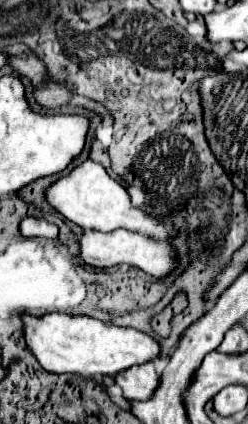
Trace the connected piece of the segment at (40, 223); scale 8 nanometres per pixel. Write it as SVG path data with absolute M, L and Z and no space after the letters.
M25 218L25 220L21 220L21 234L23 234L25 238L41 236L41 238L51 238L51 240L55 240L55 238L57 238L57 226L45 222L45 220Z

